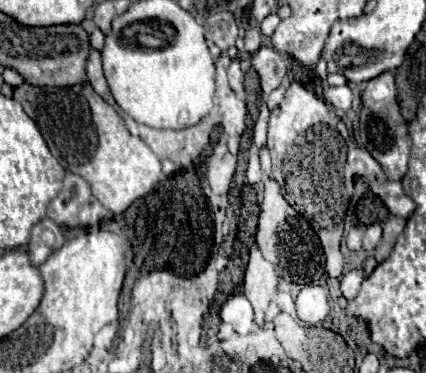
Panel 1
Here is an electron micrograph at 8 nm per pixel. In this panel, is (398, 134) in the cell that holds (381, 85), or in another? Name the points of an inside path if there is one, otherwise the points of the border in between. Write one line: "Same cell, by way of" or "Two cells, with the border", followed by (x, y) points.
Same cell, by way of (391, 110)

